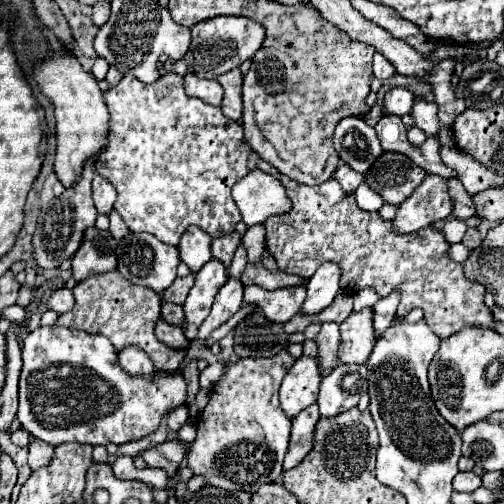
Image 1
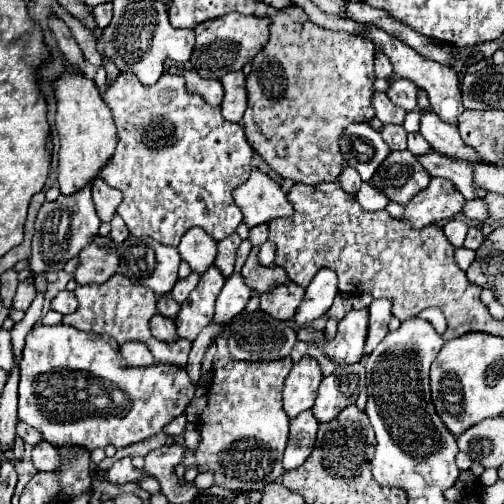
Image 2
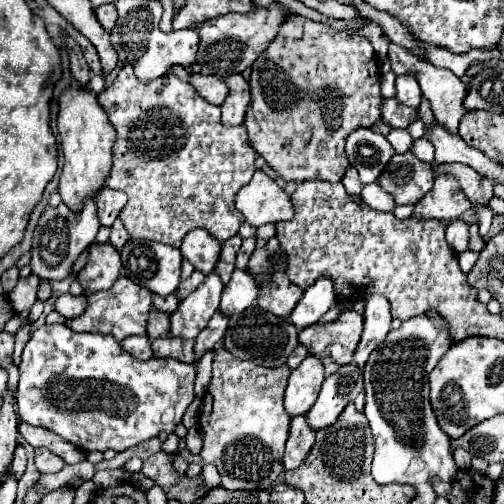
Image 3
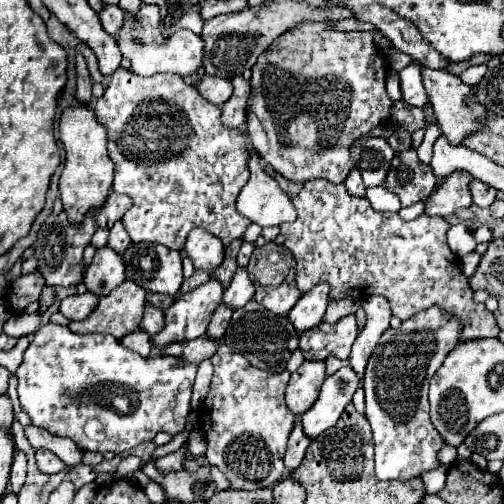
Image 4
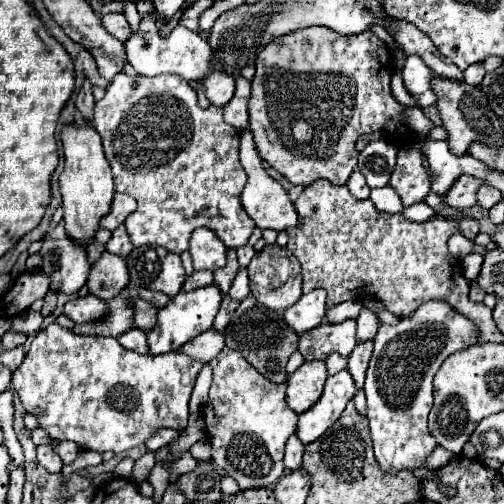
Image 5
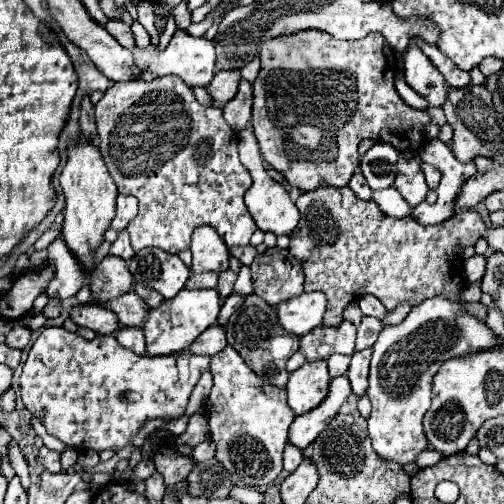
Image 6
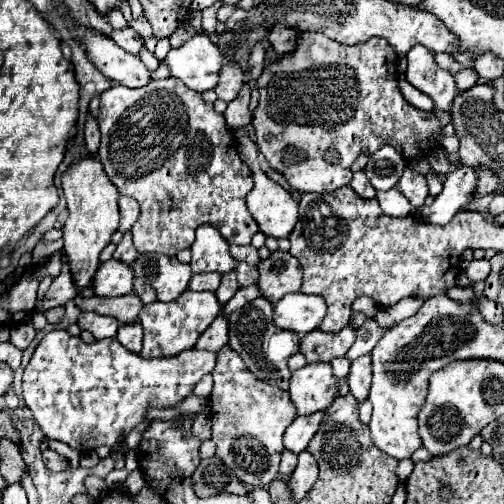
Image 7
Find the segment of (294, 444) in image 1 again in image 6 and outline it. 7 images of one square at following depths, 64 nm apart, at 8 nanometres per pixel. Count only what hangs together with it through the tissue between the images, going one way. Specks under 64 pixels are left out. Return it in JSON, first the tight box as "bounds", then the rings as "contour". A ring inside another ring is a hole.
{"bounds":[284,442,304,472],"contour":[[[288,442],[284,448],[284,470],[286,470],[286,472],[294,472],[294,468],[300,466],[302,458],[304,458],[304,456],[302,456],[302,450]]]}

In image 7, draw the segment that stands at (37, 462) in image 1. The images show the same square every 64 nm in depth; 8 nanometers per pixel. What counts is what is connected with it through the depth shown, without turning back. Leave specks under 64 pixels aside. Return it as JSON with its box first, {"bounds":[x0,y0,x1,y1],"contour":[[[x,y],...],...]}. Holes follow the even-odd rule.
{"bounds":[42,450,68,472],"contour":[[[44,450],[44,452],[42,452],[42,458],[44,458],[46,468],[52,470],[52,472],[62,472],[62,470],[68,466],[66,458],[60,456],[60,454],[54,452],[54,450]]]}

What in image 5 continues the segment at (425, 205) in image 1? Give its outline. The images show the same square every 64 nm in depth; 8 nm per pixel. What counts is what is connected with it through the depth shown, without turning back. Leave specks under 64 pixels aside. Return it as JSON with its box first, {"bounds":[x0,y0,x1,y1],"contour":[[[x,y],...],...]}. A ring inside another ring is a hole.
{"bounds":[442,176,485,210],"contour":[[[460,176],[452,188],[442,197],[445,204],[456,209],[465,210],[476,204],[476,188],[485,185],[481,179],[472,176]]]}

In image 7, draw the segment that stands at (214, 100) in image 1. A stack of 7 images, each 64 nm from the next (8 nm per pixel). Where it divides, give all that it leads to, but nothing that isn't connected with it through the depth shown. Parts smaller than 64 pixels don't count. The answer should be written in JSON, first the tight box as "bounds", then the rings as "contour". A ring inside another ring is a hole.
{"bounds":[214,64,244,102],"contour":[[[226,64],[222,70],[220,70],[220,80],[214,88],[214,92],[218,94],[220,100],[224,102],[230,102],[236,98],[238,90],[242,88],[244,84],[244,72],[238,64]]]}

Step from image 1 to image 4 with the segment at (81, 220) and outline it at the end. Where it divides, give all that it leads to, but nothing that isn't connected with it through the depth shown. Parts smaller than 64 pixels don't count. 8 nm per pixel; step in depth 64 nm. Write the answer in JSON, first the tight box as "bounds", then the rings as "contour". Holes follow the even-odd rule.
{"bounds":[34,210,96,286],"contour":[[[94,210],[86,212],[82,224],[70,224],[68,222],[68,214],[58,212],[58,214],[50,214],[46,218],[46,222],[42,224],[36,244],[34,244],[34,258],[38,260],[38,272],[44,276],[46,284],[50,286],[76,286],[78,282],[82,282],[82,252],[84,248],[90,244],[90,238],[96,232],[96,218],[94,218]]]}

